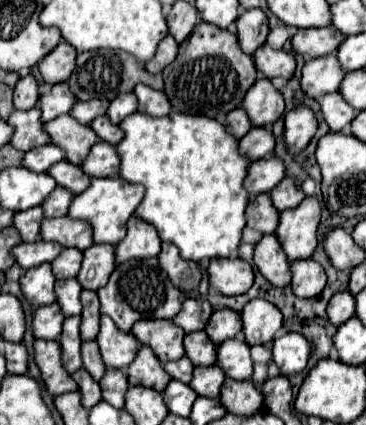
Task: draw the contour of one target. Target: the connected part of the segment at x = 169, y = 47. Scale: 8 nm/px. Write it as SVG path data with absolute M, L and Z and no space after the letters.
M165 36L165 38L159 42L157 52L155 52L155 56L151 58L151 62L145 64L147 72L149 72L149 74L161 74L161 70L163 70L167 64L171 64L171 60L175 60L175 52L177 52L175 40L173 40L171 36Z

